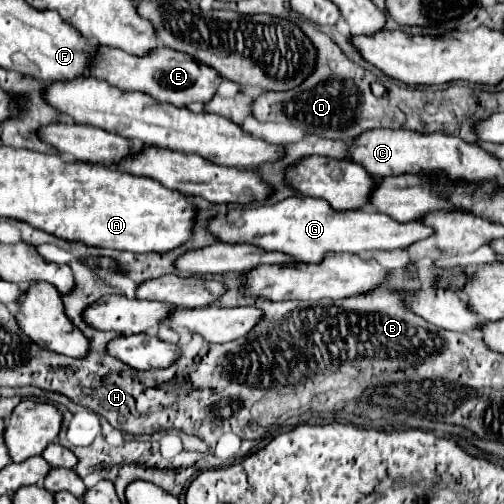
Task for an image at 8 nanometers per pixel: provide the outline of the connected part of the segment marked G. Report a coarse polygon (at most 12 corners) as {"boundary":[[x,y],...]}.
{"boundary":[[322,198],[212,218],[222,242],[318,264],[328,252],[406,250],[434,234]]}

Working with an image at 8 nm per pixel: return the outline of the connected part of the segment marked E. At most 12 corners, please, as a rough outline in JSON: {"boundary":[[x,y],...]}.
{"boundary":[[100,46],[92,74],[158,102],[208,104],[222,76],[172,48]]}

